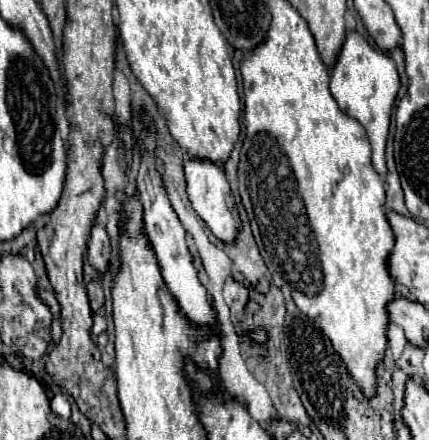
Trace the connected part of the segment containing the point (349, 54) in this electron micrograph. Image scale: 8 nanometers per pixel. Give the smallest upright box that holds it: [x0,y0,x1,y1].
[331,31,401,175]

